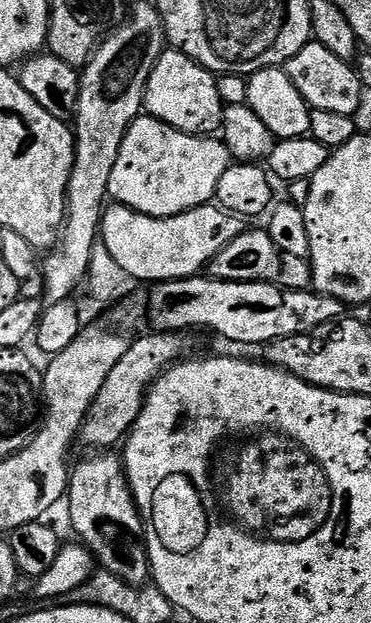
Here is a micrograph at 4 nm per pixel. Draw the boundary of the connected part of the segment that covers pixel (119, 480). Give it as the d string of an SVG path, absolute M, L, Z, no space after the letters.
M99 451L76 469L74 466L69 473L66 505L71 525L79 536L76 538L87 546L98 564L99 561L103 564L100 565L102 572L112 573L125 583L140 587L152 580L145 522L131 493L122 456Z

